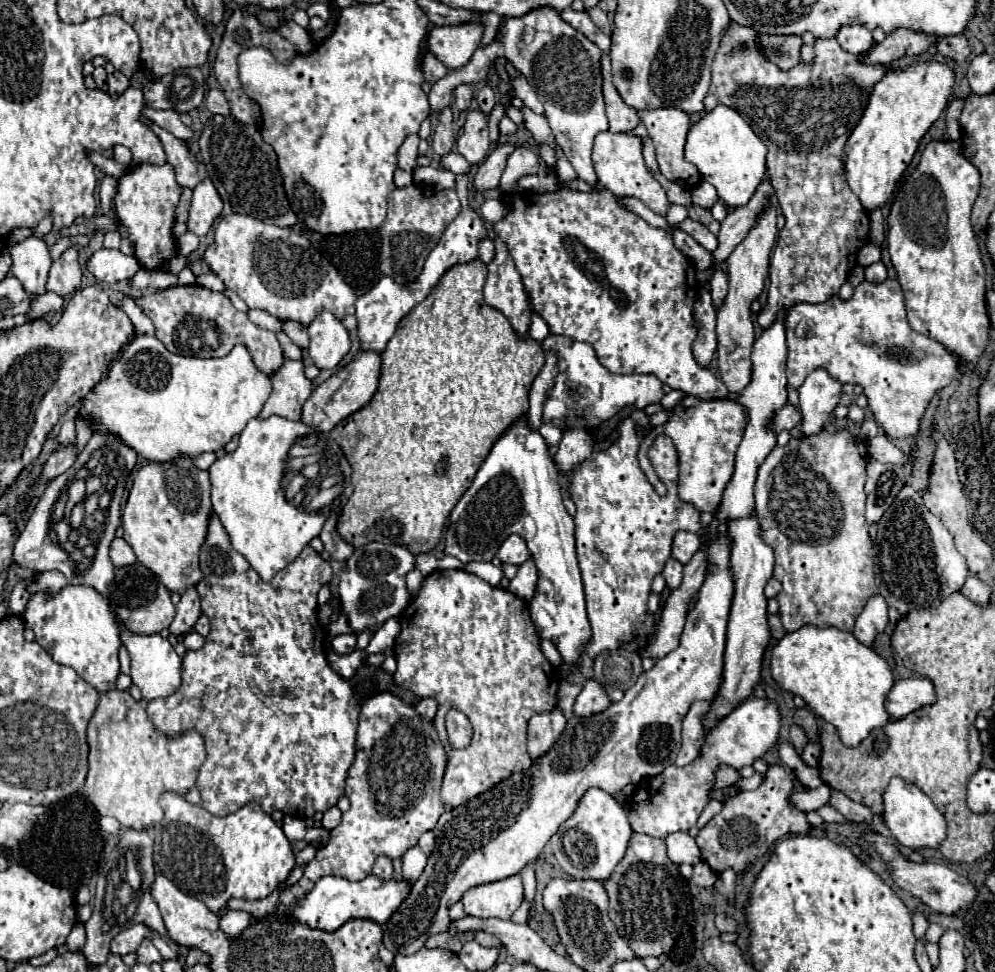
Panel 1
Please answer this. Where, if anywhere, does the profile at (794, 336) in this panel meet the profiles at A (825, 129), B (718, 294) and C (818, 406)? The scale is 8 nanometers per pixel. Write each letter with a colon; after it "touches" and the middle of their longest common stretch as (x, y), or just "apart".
A: touches (813, 302)
B: apart
C: touches (827, 372)

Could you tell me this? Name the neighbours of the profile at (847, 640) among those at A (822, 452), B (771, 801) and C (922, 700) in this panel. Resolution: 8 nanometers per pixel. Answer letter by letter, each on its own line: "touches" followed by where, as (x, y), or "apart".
A: touches (820, 627)
B: apart
C: touches (886, 699)

